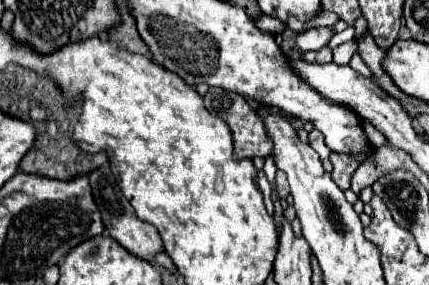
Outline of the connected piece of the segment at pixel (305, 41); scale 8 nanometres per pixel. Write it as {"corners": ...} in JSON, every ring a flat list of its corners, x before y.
{"corners":[[324,26,324,28,310,28,310,30,304,30,298,34,296,38,296,44,302,52,308,52,308,50,318,50,322,46,326,46,330,42,330,38,334,36,334,30,332,26]]}

